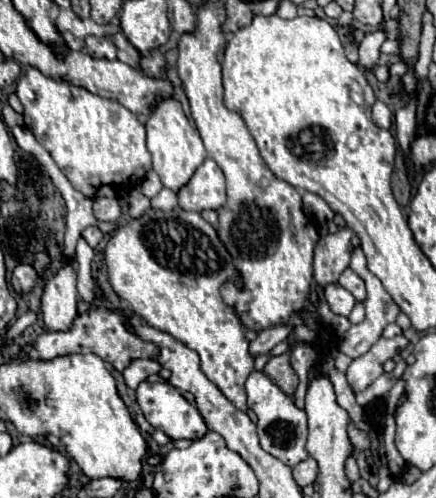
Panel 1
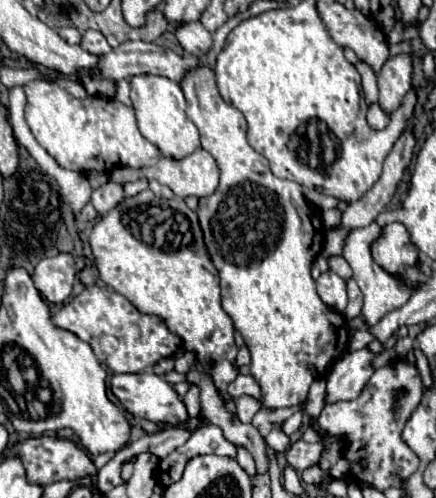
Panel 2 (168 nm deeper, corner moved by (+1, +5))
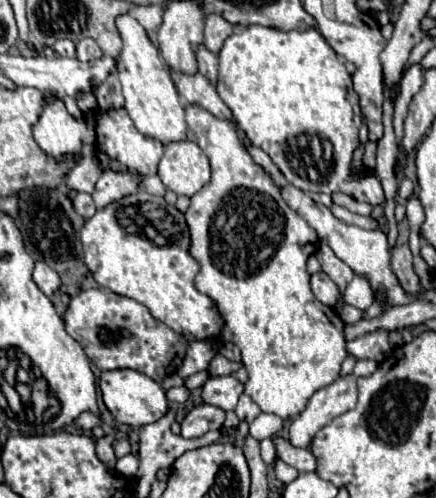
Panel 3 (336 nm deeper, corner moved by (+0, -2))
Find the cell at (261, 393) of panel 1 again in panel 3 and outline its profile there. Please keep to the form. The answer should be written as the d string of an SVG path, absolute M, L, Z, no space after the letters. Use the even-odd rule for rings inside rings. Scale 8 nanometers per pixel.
M211 376L201 388L203 402L219 406L223 410L233 410L241 394L243 384L233 376Z

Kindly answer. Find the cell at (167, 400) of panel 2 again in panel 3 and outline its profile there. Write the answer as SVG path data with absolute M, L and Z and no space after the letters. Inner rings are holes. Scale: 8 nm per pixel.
M123 368L123 370L113 370L113 372L101 372L99 388L101 388L101 396L103 396L107 410L113 414L113 418L119 424L129 424L133 428L141 428L145 424L157 422L169 408L163 388L137 370Z

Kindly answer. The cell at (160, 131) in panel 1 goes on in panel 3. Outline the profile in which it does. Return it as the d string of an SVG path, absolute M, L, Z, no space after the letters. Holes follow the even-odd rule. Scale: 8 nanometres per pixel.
M129 14L117 16L117 30L123 40L123 48L117 56L117 78L123 86L125 96L125 110L129 112L131 120L135 122L137 130L145 136L151 136L163 144L185 140L187 138L187 124L185 124L185 108L179 100L177 88L171 80L171 70L161 58L159 50L147 36L145 28Z

